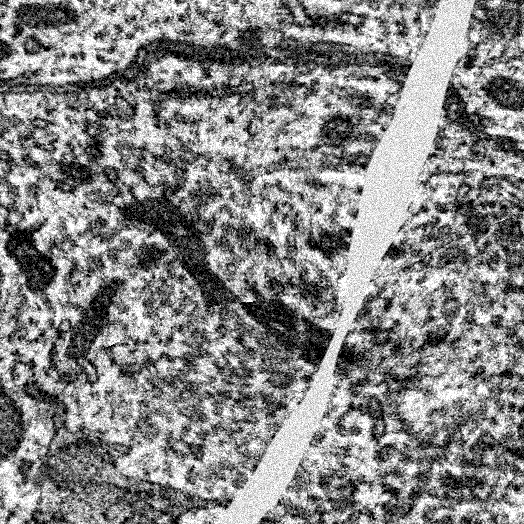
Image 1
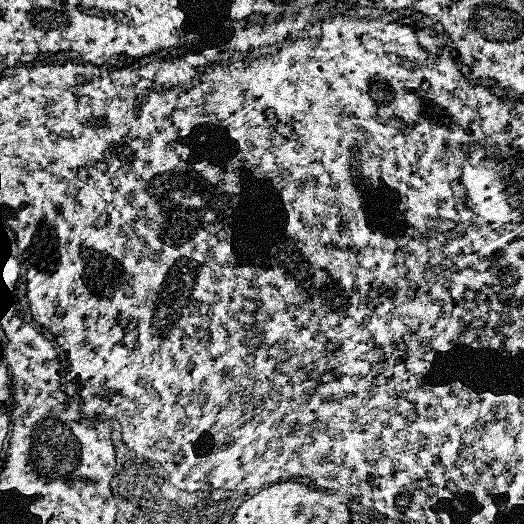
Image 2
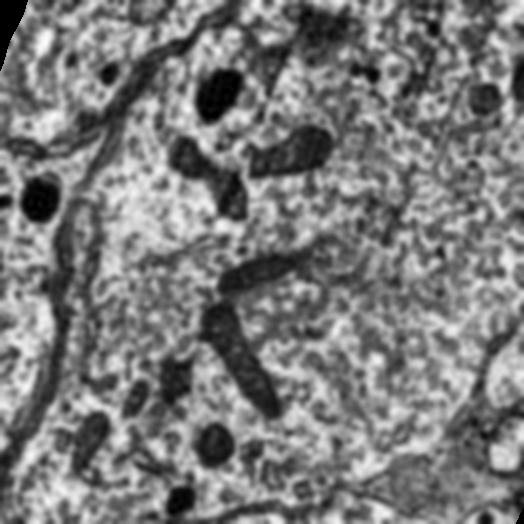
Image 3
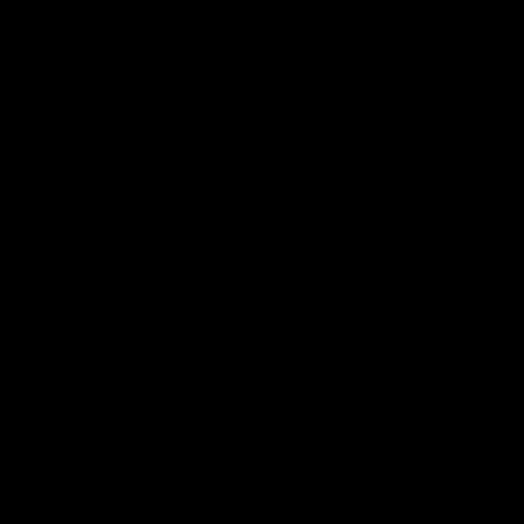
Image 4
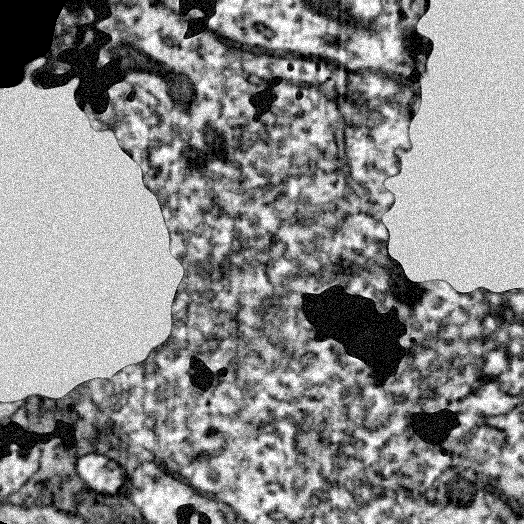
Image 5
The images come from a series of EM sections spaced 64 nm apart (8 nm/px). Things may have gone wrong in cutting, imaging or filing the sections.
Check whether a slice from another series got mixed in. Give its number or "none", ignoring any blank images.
none

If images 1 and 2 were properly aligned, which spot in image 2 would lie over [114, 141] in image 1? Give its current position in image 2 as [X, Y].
[151, 114]

